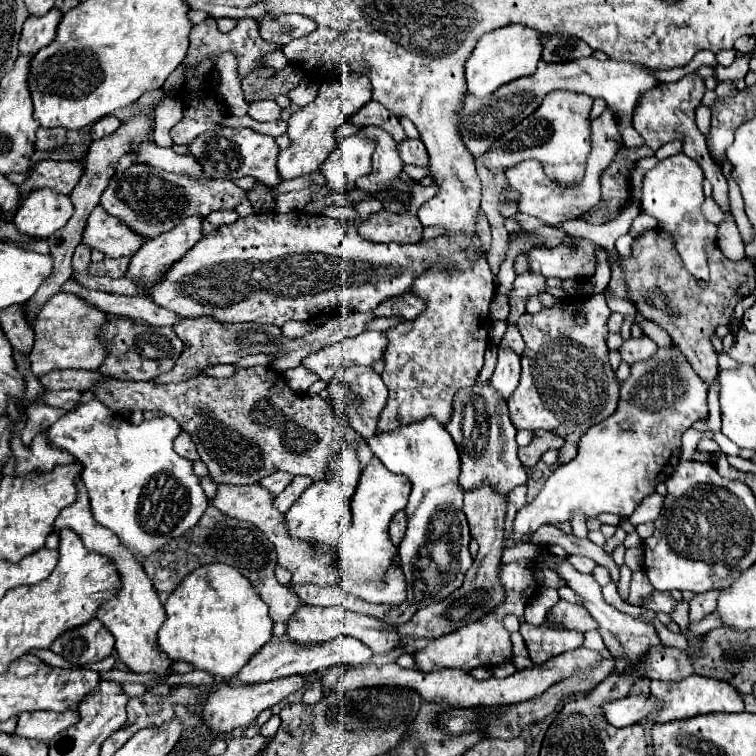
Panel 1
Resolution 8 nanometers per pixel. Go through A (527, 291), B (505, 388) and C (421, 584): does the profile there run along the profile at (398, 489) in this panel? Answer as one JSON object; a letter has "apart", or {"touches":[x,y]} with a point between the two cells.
{"A":"apart","B":"apart","C":{"touches":[398,473]}}

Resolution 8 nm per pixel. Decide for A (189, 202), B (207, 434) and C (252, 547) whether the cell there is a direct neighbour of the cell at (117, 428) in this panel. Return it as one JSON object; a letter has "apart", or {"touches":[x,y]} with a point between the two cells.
{"A":"apart","B":{"touches":[109,407]},"C":{"touches":[180,536]}}

